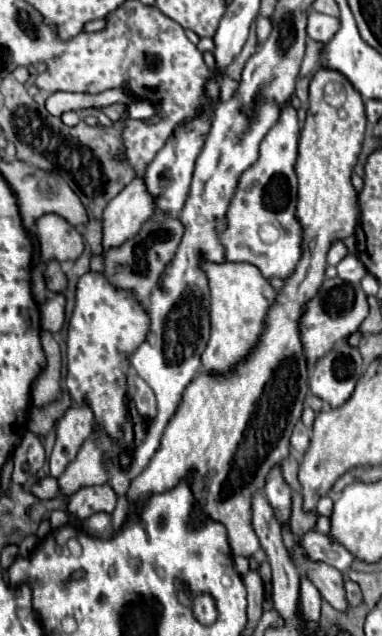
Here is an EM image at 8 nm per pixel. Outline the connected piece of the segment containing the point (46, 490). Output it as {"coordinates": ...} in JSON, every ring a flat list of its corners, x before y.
{"coordinates":[[43,477,29,487,29,491,39,499,53,499,57,497,57,481,53,477]]}

